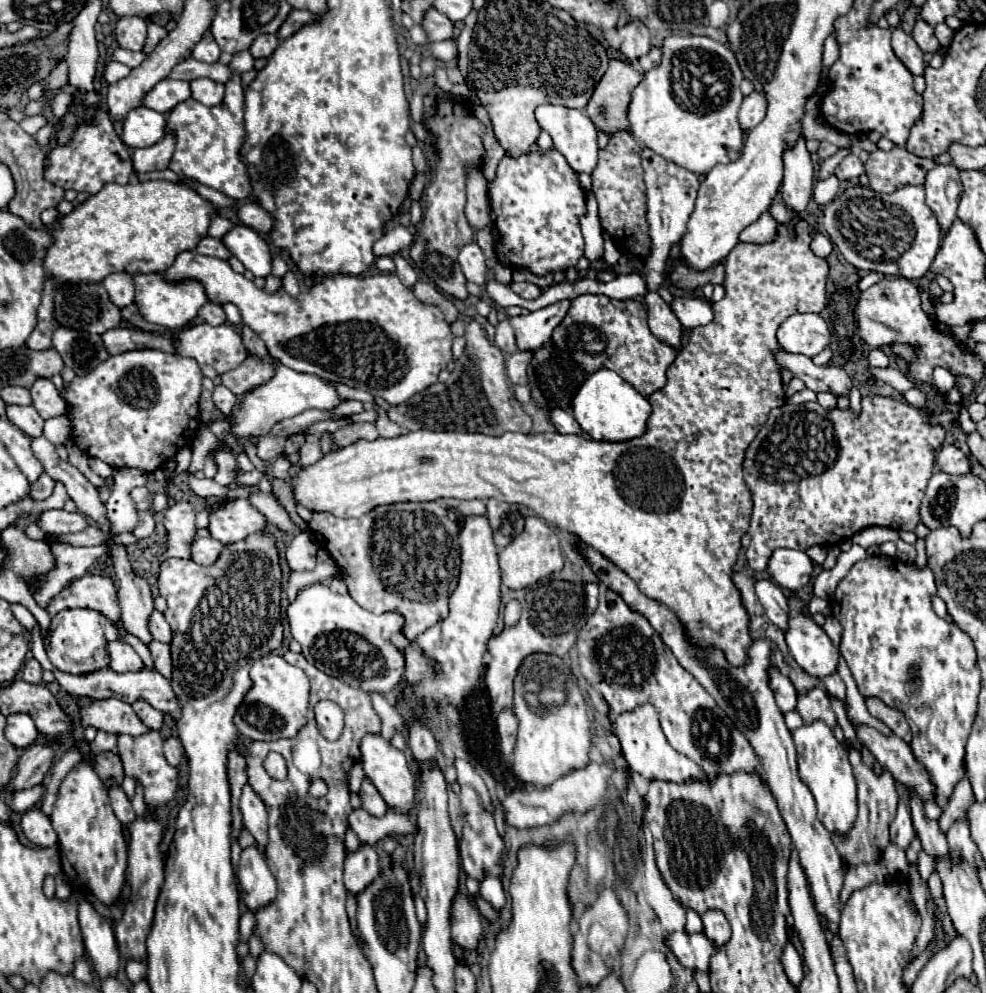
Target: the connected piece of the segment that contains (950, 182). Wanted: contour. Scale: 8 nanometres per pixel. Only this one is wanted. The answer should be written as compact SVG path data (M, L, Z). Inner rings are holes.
M937 164L927 174L925 192L927 192L927 206L937 216L941 234L947 234L955 220L957 202L961 196L959 170L953 164L947 164L947 166Z

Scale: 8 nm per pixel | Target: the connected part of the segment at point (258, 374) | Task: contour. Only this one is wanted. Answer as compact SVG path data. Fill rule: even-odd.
M247 356L247 360L239 368L223 374L223 386L227 386L233 394L243 396L249 390L269 382L273 378L273 374L275 374L273 362Z

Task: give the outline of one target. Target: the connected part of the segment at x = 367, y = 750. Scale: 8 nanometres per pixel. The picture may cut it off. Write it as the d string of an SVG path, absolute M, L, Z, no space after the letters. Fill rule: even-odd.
M369 734L361 740L361 764L365 770L365 776L377 786L379 794L387 802L389 808L397 812L409 812L417 806L415 802L415 780L409 770L409 764L405 760L405 754L397 750L389 740L385 740L379 734Z

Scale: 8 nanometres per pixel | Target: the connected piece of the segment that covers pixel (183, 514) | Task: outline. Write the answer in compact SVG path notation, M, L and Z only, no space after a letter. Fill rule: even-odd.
M175 502L173 506L169 506L165 510L165 518L163 524L167 528L167 536L169 536L169 546L165 550L165 554L161 556L165 558L191 558L189 554L189 546L195 538L195 508L189 502Z

